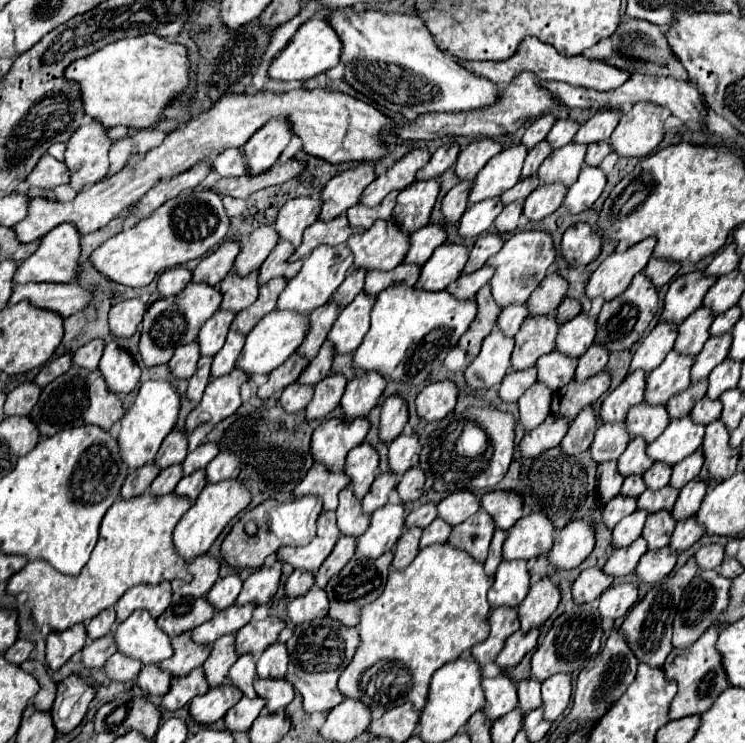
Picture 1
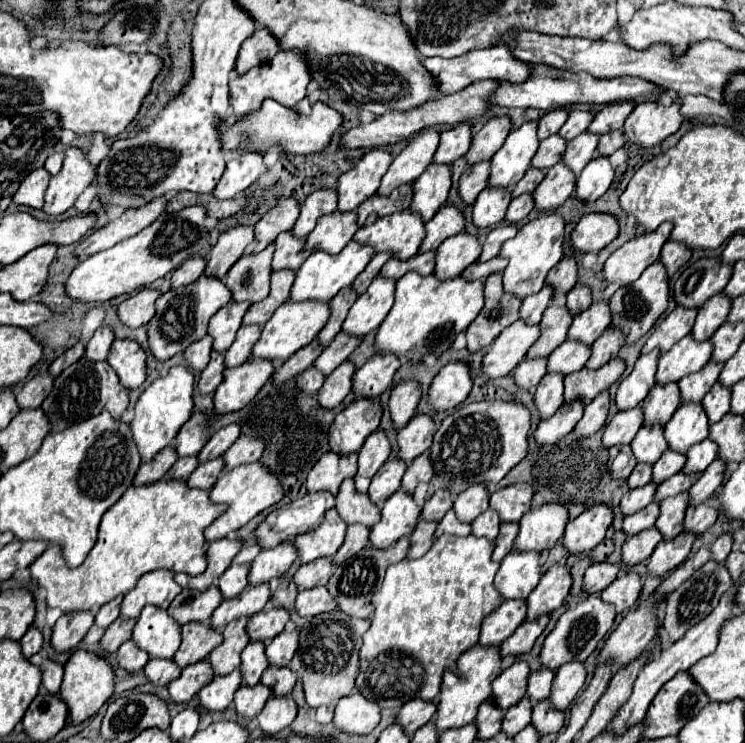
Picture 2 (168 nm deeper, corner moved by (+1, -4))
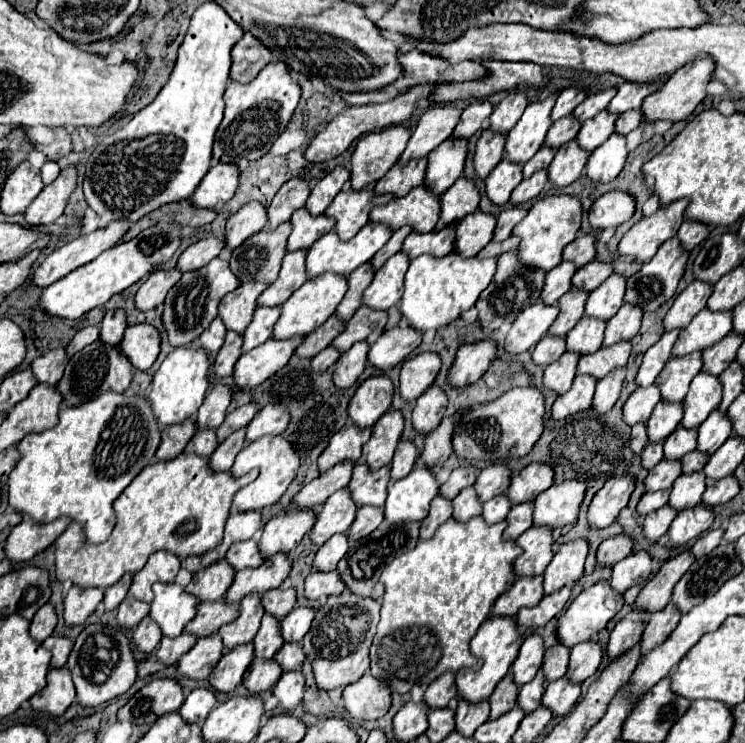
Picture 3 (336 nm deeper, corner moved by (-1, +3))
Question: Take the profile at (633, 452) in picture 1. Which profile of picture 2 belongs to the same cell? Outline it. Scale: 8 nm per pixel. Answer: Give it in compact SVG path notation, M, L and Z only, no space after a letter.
M644 425L632 441L632 451L642 463L656 463L666 449L668 445L664 445L662 425Z

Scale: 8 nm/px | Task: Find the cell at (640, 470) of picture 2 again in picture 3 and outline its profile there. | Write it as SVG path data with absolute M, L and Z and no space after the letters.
M648 444L648 446L642 450L642 468L646 468L646 470L654 468L662 458L664 458L664 454L662 454L662 444Z

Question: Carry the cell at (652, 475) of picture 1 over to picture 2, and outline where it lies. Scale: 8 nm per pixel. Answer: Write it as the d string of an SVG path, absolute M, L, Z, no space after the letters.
M666 449L662 453L662 457L654 463L654 477L652 479L656 483L666 481L668 477L672 477L674 473L678 473L684 467L684 461L686 461L684 453L672 453L672 449Z

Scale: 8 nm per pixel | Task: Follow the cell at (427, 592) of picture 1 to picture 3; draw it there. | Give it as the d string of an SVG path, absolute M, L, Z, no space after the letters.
M482 516L472 518L466 524L458 524L450 518L436 530L434 538L420 540L414 550L394 558L382 570L380 582L386 592L382 596L378 630L370 646L370 674L386 682L392 692L406 694L414 684L432 684L444 672L458 672L462 668L478 670L482 666L482 660L470 656L468 642L488 618L494 600L514 584L516 574L512 572L512 562L522 552L516 542L502 538L504 528L506 522L486 526Z

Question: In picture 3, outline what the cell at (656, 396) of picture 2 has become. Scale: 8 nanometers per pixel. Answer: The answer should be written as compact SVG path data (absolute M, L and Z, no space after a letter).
M692 354L690 358L670 358L654 382L660 388L660 400L674 404L682 402L692 378L700 372L700 368L700 354Z

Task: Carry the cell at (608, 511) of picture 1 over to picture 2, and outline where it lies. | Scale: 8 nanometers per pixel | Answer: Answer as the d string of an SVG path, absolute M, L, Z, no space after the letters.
M650 481L648 485L630 489L630 491L622 497L622 503L620 503L622 513L624 513L624 515L632 515L632 513L636 513L638 509L644 509L646 505L650 505L650 503L654 501L656 487L658 487L658 483Z

